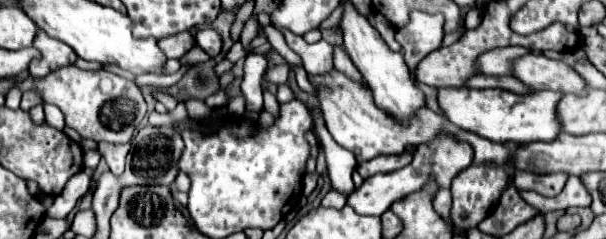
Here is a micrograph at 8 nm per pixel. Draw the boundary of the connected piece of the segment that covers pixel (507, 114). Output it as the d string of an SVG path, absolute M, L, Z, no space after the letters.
M445 88L439 90L439 104L445 116L459 126L461 130L473 132L477 136L487 138L489 142L507 144L513 142L517 146L527 146L537 140L555 140L561 134L561 120L557 114L557 104L563 98L561 92L531 92L531 94L515 94L499 88L485 90L467 90L467 88Z

